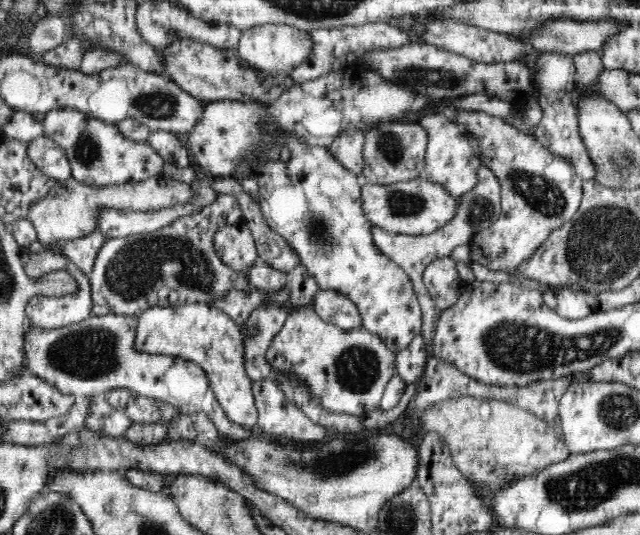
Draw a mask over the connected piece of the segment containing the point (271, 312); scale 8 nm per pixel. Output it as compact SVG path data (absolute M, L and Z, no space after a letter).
M275 303L275 306L257 307L251 311L249 319L241 326L250 339L245 345L245 370L249 378L261 381L270 378L270 365L266 361L266 351L276 333L282 328L289 308Z

